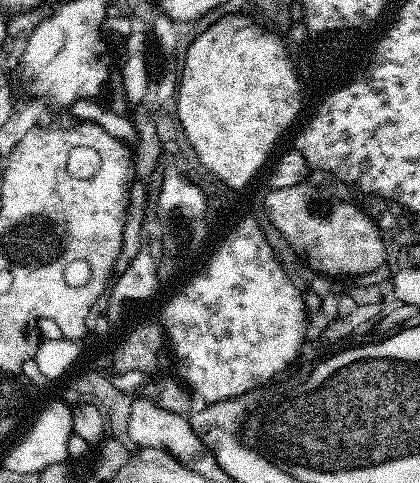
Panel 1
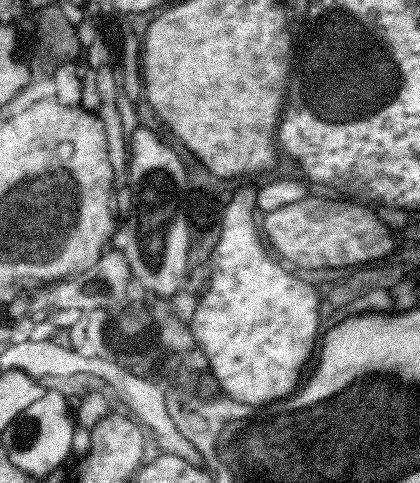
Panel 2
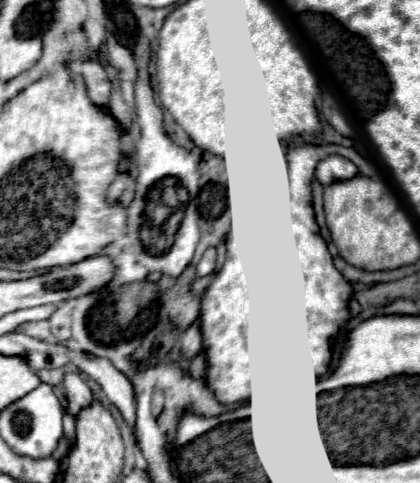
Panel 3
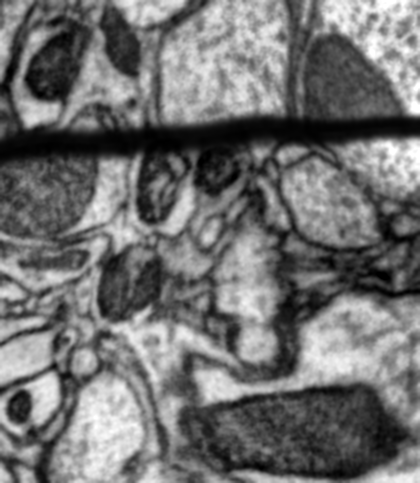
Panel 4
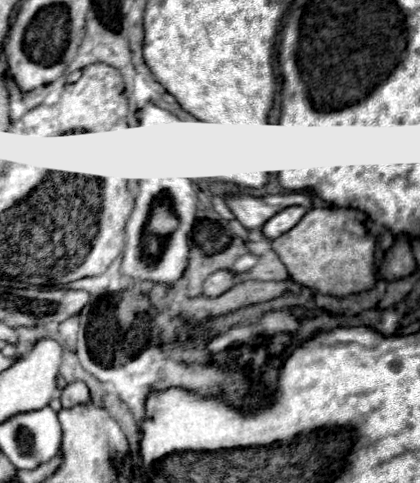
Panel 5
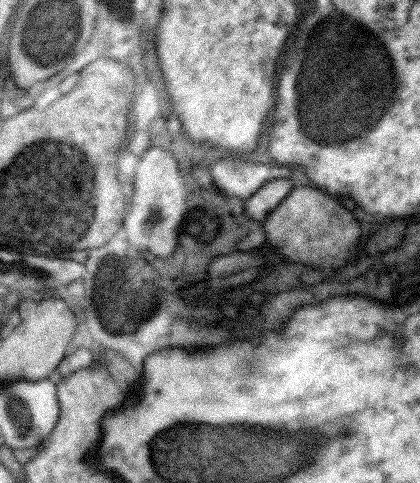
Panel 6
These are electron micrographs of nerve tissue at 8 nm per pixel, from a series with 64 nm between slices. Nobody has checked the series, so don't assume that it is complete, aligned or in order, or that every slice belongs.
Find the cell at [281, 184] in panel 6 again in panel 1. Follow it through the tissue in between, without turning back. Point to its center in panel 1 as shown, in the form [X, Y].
[287, 170]

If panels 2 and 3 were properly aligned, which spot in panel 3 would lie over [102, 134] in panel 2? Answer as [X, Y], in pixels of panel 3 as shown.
[106, 138]

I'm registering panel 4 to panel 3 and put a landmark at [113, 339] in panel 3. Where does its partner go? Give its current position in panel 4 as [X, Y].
[123, 314]

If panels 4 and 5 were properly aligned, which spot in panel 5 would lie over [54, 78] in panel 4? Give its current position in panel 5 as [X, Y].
[44, 49]

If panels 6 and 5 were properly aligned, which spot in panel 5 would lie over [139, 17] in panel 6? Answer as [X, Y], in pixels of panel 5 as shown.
[122, 19]

